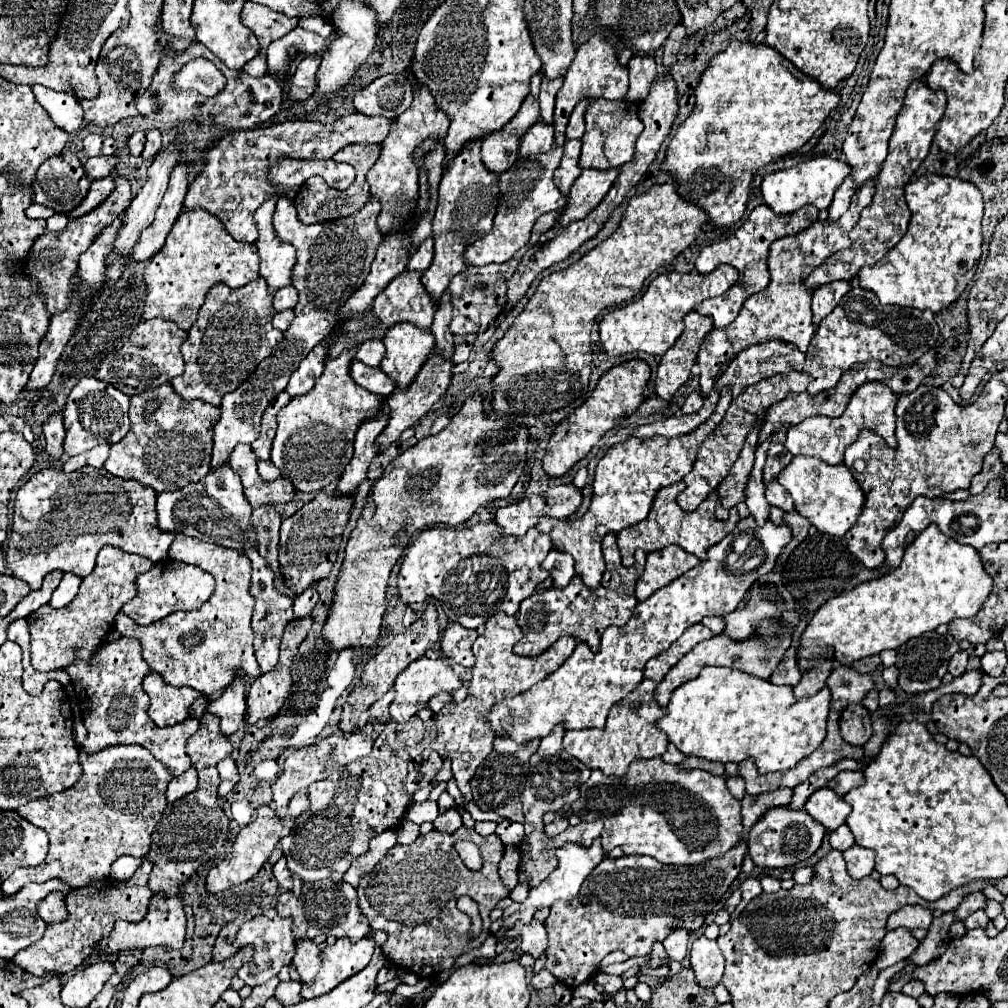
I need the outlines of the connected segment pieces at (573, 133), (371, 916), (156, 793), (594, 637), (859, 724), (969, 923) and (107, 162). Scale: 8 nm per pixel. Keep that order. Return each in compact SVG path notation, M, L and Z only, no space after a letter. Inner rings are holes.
M583 100L575 106L571 118L569 118L569 124L567 124L567 132L565 132L565 138L571 140L571 138L577 138L581 140L583 138L583 132L585 132L585 120L583 120L583 114L585 114L585 108L587 108L589 100Z
M465 826L453 834L431 830L429 834L419 836L411 846L395 844L379 860L373 872L365 874L357 886L357 904L361 914L367 916L373 930L387 932L387 942L381 946L385 958L399 970L409 970L419 978L431 978L453 968L461 954L479 948L489 936L489 912L499 900L509 896L497 874L497 864L501 858L503 844L495 834L483 838L473 828ZM457 840L471 840L479 846L485 860L479 872L467 870L459 860L453 850L453 842ZM459 896L469 896L479 906L483 932L475 940L467 940L465 932L471 926L471 918L457 910L455 900Z
M135 744L133 746L111 746L95 754L87 754L81 750L79 764L83 766L83 776L73 788L67 788L65 792L53 794L49 798L37 798L17 810L17 814L21 814L31 824L47 832L49 852L47 852L47 858L39 866L19 868L17 872L13 872L1 884L3 896L13 896L19 888L23 888L29 882L47 882L53 878L59 878L71 888L81 888L83 884L89 884L89 880L107 878L111 864L119 856L129 854L135 858L143 858L151 850L153 828L167 808L165 790L167 790L167 784L173 780L173 774L169 772L169 768L161 764L147 748L141 748Z
M607 534L603 538L603 556L605 556L605 576L599 588L587 588L579 576L571 580L571 584L563 590L549 588L545 592L535 592L529 596L529 600L521 602L521 610L517 614L519 628L523 632L523 638L515 644L513 652L517 656L539 656L545 650L549 650L561 636L573 636L581 642L585 642L593 652L599 652L599 638L607 626L623 626L635 606L635 582L643 574L645 568L645 552L635 554L635 564L631 568L621 566L619 548L617 548L617 536Z
M849 704L839 718L839 730L847 744L863 746L873 730L871 730L871 714L863 704Z
M977 910L973 912L971 916L965 918L965 926L971 930L971 928L985 928L989 924L989 918L985 914L985 910Z
M119 156L89 158L83 166L85 166L85 174L89 176L89 180L105 178L105 176L111 176L111 174L117 170L117 166L119 166Z

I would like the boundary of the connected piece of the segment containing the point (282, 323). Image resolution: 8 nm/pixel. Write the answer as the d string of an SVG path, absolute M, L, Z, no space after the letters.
M283 310L283 312L277 312L275 316L273 316L273 326L277 328L277 330L281 330L281 332L285 332L287 328L289 328L289 324L291 324L291 320L293 320L295 316L293 316L293 310Z

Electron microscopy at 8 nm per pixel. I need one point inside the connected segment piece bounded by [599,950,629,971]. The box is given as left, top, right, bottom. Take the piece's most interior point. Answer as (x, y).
(617, 956)

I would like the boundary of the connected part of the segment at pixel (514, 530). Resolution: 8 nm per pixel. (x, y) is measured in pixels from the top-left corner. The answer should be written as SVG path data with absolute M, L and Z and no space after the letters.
M519 500L515 504L503 506L495 514L495 522L503 528L505 536L525 536L525 532L539 522L531 500Z

